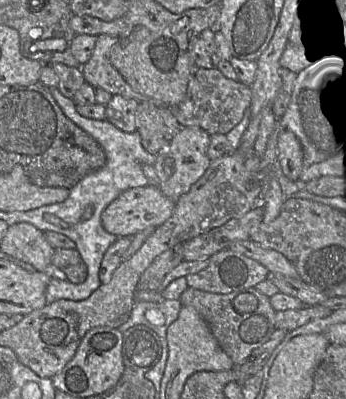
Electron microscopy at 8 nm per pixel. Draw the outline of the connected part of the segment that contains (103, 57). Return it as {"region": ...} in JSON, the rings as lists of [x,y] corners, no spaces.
{"region":[[[98,35],[93,53],[87,63],[82,65],[85,82],[95,89],[100,88],[112,95],[121,95],[137,101],[157,102],[136,92],[110,62],[110,51],[117,37]]]}

